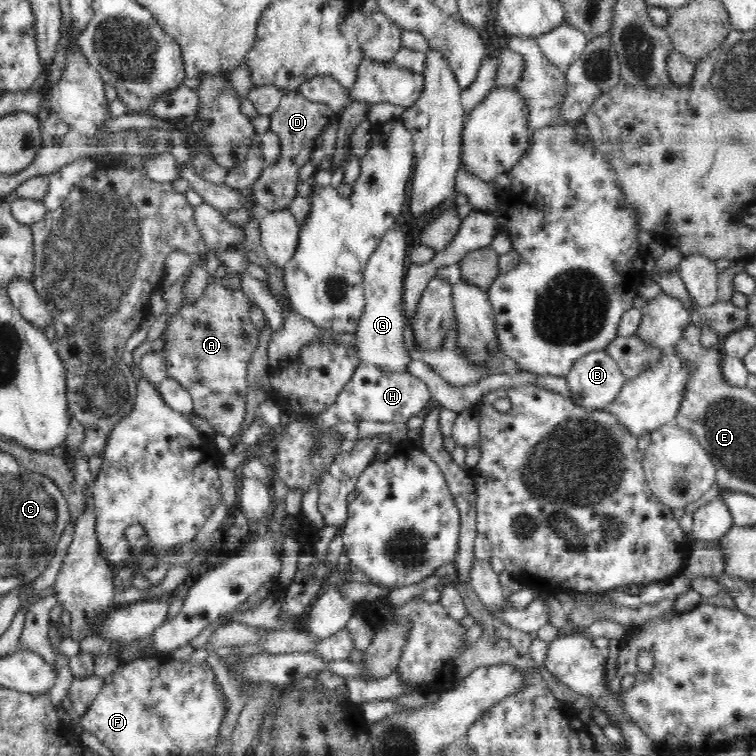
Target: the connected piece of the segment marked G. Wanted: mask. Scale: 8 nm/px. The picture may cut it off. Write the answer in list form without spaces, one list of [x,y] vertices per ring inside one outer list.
[[[392,228],[382,238],[380,245],[371,254],[366,266],[363,270],[363,287],[365,292],[366,304],[358,330],[354,332],[356,337],[356,344],[354,344],[354,351],[360,357],[360,364],[373,364],[379,370],[388,372],[407,372],[407,366],[412,362],[409,357],[407,348],[405,347],[405,332],[409,326],[404,314],[404,278],[406,276],[406,236],[404,232],[398,228]]]

